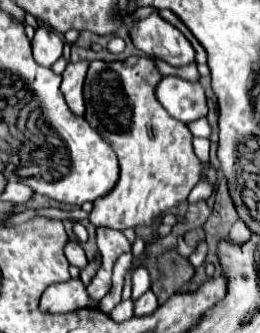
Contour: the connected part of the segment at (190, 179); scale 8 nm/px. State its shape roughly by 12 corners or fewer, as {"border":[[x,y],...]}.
{"border":[[146,56],[90,62],[84,118],[120,176],[94,226],[150,224],[204,172]]}

